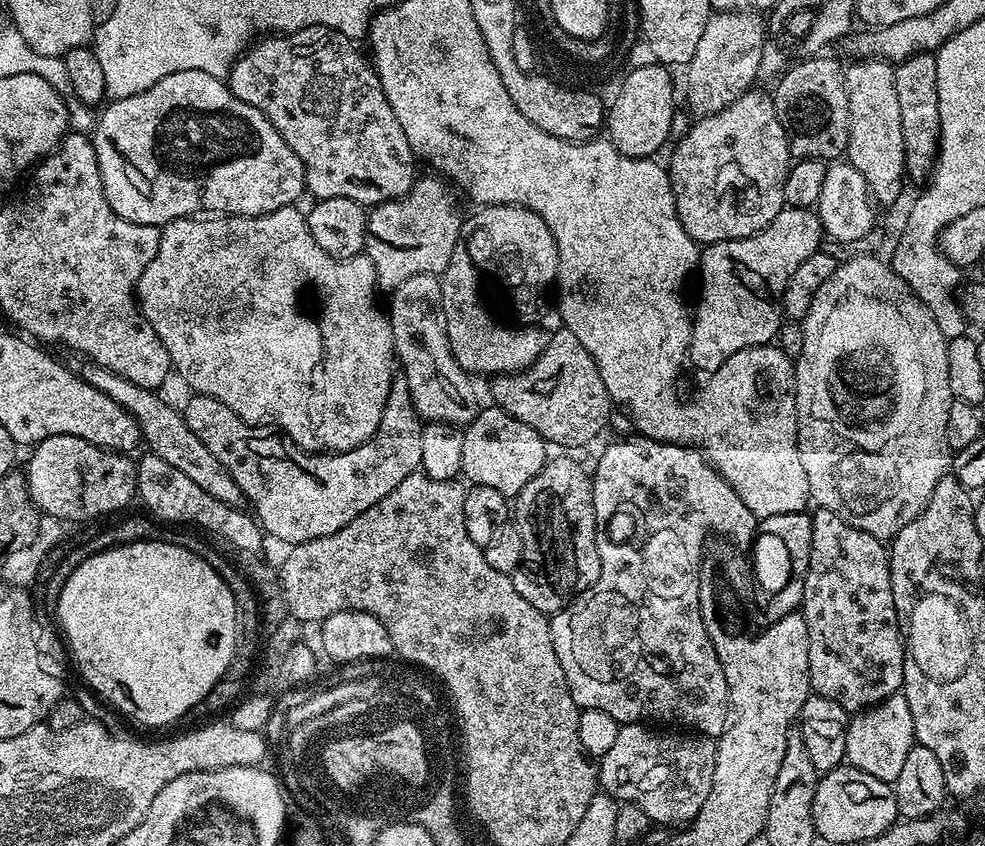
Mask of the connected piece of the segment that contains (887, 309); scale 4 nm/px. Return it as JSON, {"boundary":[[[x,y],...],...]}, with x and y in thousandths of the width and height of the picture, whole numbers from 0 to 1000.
{"boundary":[[[869,303],[866,307],[850,311],[847,324],[830,338],[826,352],[822,357],[822,366],[814,379],[816,398],[814,400],[814,418],[807,422],[808,436],[808,498],[810,499],[810,537],[814,546],[814,556],[818,556],[820,586],[828,590],[831,599],[851,608],[863,622],[875,626],[879,631],[889,634],[894,641],[905,639],[924,617],[928,617],[942,597],[944,584],[948,584],[948,574],[956,564],[964,558],[964,531],[960,518],[960,499],[964,494],[966,467],[964,466],[964,446],[960,434],[962,402],[956,395],[946,368],[933,355],[920,338],[905,311],[892,307],[889,303]]]}

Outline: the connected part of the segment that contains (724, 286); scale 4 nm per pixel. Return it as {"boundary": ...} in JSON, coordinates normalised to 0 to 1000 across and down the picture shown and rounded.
{"boundary":[[[797,245],[786,259],[782,261],[777,270],[772,274],[766,274],[763,279],[757,281],[749,281],[748,284],[730,284],[728,288],[718,290],[710,299],[709,303],[709,326],[711,322],[711,351],[707,355],[707,364],[705,359],[705,372],[703,374],[703,387],[701,396],[696,402],[696,421],[709,439],[714,442],[722,442],[730,437],[733,431],[741,423],[745,423],[745,418],[749,418],[749,414],[757,411],[764,411],[771,407],[784,407],[785,403],[791,398],[792,384],[794,382],[794,351],[798,343],[798,333],[802,333],[802,324],[806,324],[806,319],[810,319],[810,314],[814,314],[814,310],[818,310],[818,305],[822,305],[822,300],[834,297],[835,288],[832,283],[838,283],[839,275],[835,266],[832,266],[832,258],[823,246],[802,246]]]}

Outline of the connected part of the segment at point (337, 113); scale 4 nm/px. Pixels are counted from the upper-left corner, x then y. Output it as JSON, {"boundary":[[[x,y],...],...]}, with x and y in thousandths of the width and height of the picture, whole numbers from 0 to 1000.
{"boundary":[[[326,28],[311,31],[295,40],[272,40],[261,46],[255,56],[245,61],[236,82],[231,84],[229,98],[238,112],[246,116],[246,121],[266,130],[266,135],[270,135],[270,139],[278,149],[278,154],[282,154],[282,158],[286,158],[286,163],[298,177],[298,182],[303,182],[309,197],[309,221],[314,228],[318,227],[321,236],[355,234],[371,243],[381,243],[393,236],[404,236],[414,230],[414,226],[418,223],[424,212],[423,190],[420,188],[416,168],[412,168],[412,158],[408,158],[408,149],[404,149],[404,139],[400,139],[400,130],[396,130],[396,121],[388,106],[386,93],[382,90],[377,74],[372,70],[371,63],[369,66],[361,56],[362,53],[351,40],[347,40],[343,35],[335,35]]]}

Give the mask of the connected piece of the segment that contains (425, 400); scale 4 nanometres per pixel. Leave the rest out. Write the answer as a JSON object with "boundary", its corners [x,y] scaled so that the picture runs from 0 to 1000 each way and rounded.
{"boundary":[[[420,324],[408,333],[408,338],[397,342],[398,350],[392,355],[392,372],[398,391],[398,410],[401,424],[408,434],[408,442],[416,456],[416,470],[422,481],[427,498],[445,501],[474,504],[483,493],[483,459],[478,454],[476,441],[471,439],[458,416],[457,402],[454,398],[453,375],[449,366],[449,338],[444,324]]]}

